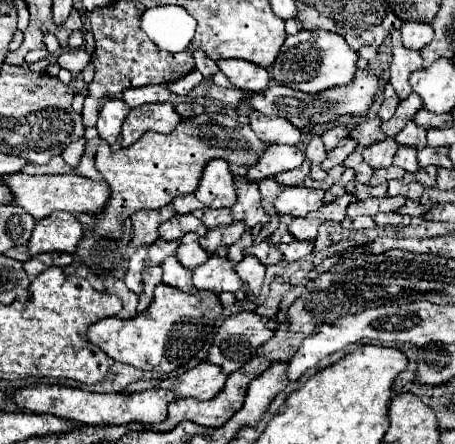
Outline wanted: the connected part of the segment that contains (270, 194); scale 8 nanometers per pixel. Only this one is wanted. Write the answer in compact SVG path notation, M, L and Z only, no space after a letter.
M263 178L263 180L257 182L257 184L259 184L259 190L261 190L261 202L263 202L263 208L265 208L265 212L271 216L271 222L265 224L265 228L269 228L269 230L273 232L275 226L277 226L277 220L279 220L279 214L277 214L273 202L275 202L277 194L283 190L283 186L277 184L275 178Z

